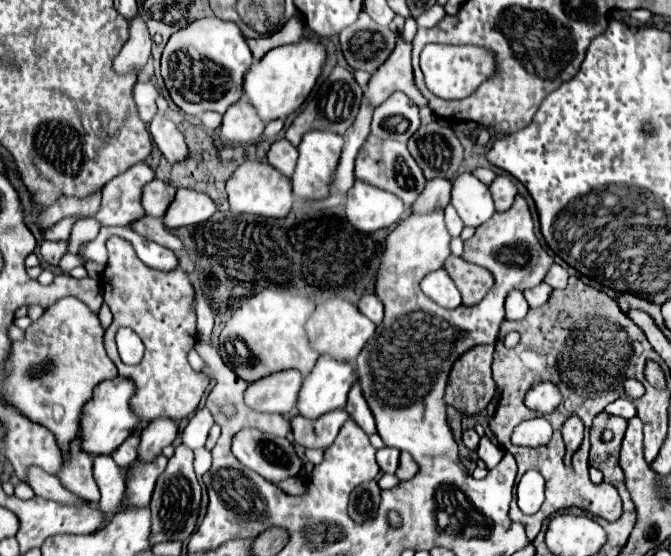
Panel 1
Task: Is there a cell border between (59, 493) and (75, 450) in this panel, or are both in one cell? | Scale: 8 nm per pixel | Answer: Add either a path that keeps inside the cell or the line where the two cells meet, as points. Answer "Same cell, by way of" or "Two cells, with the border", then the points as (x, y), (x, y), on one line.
Two cells, with the border (58, 475), (58, 478), (68, 490), (91, 503)

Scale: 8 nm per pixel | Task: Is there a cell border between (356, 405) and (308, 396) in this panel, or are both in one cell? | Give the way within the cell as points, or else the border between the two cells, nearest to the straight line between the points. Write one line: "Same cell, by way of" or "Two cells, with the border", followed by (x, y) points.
Two cells, with the border (345, 409), (347, 404), (347, 395), (349, 395), (350, 388), (353, 387), (355, 381), (358, 378)

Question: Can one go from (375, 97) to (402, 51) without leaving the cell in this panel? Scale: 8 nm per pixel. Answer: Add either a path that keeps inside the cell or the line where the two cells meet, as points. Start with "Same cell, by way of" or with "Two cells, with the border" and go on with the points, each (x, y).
Same cell, by way of (392, 75)

